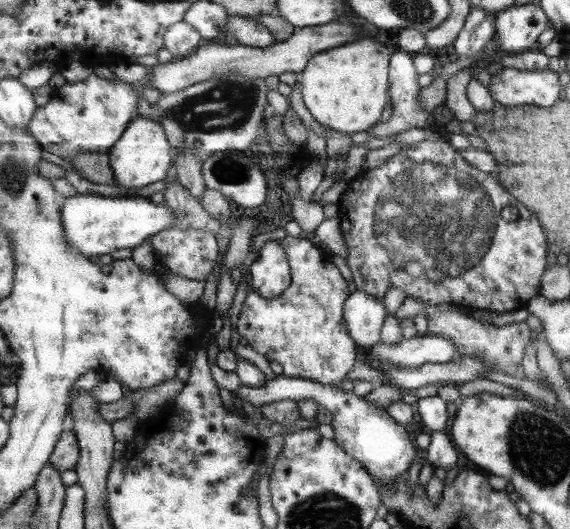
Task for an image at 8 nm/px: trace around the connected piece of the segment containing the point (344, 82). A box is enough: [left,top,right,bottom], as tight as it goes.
[298,38,390,135]

